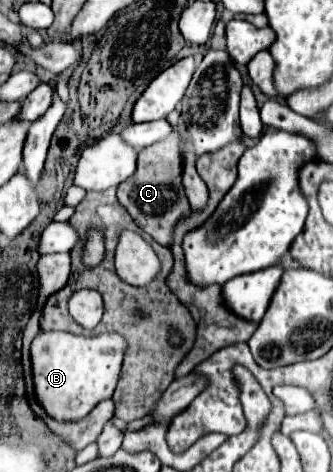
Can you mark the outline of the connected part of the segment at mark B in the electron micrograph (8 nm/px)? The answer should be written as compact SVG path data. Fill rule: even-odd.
M42 332L30 344L34 394L48 416L58 422L78 422L98 402L112 398L122 358L124 338L114 332L98 336L74 336L66 332Z

